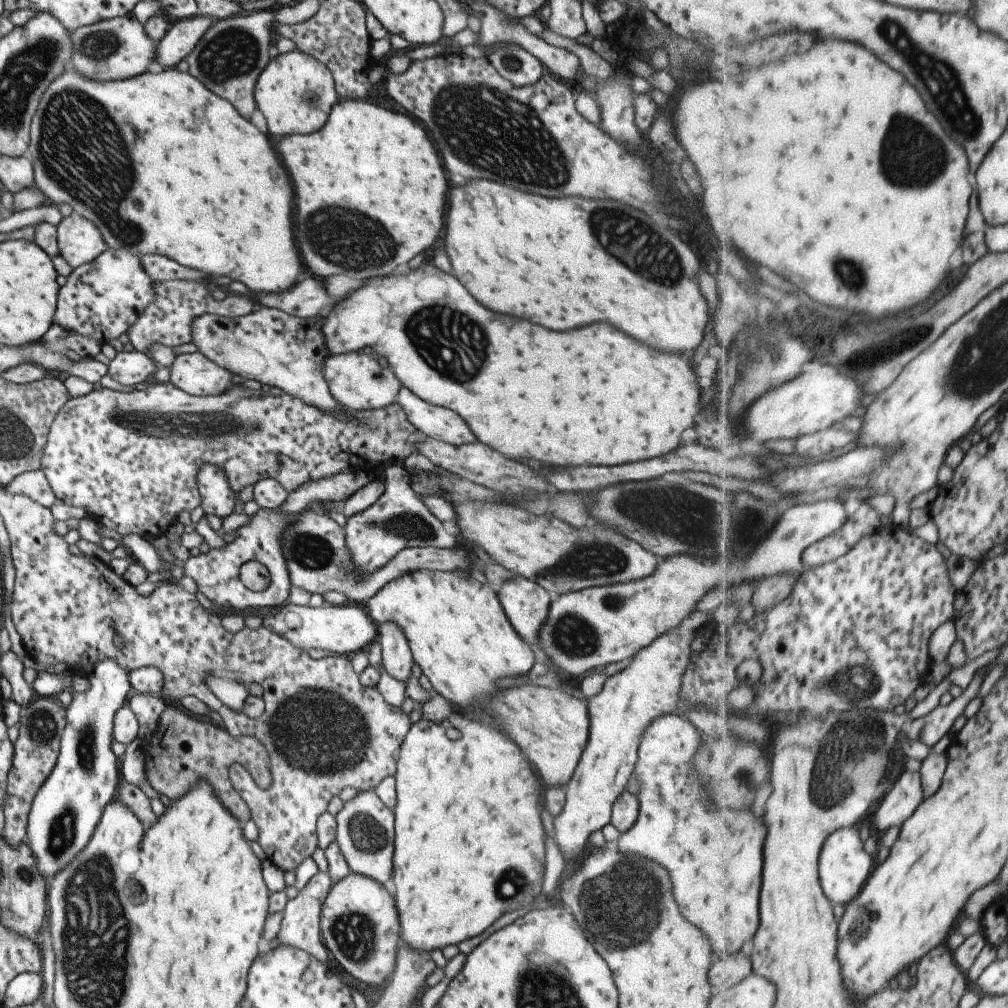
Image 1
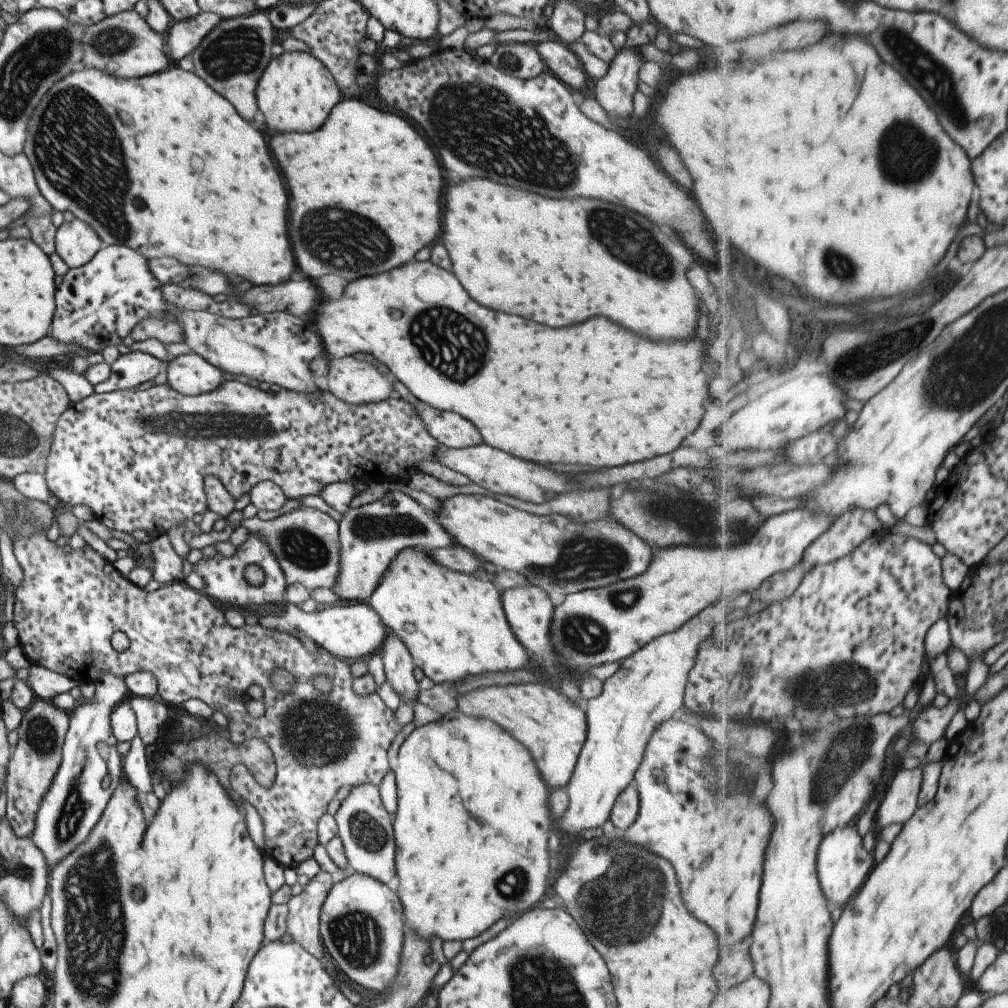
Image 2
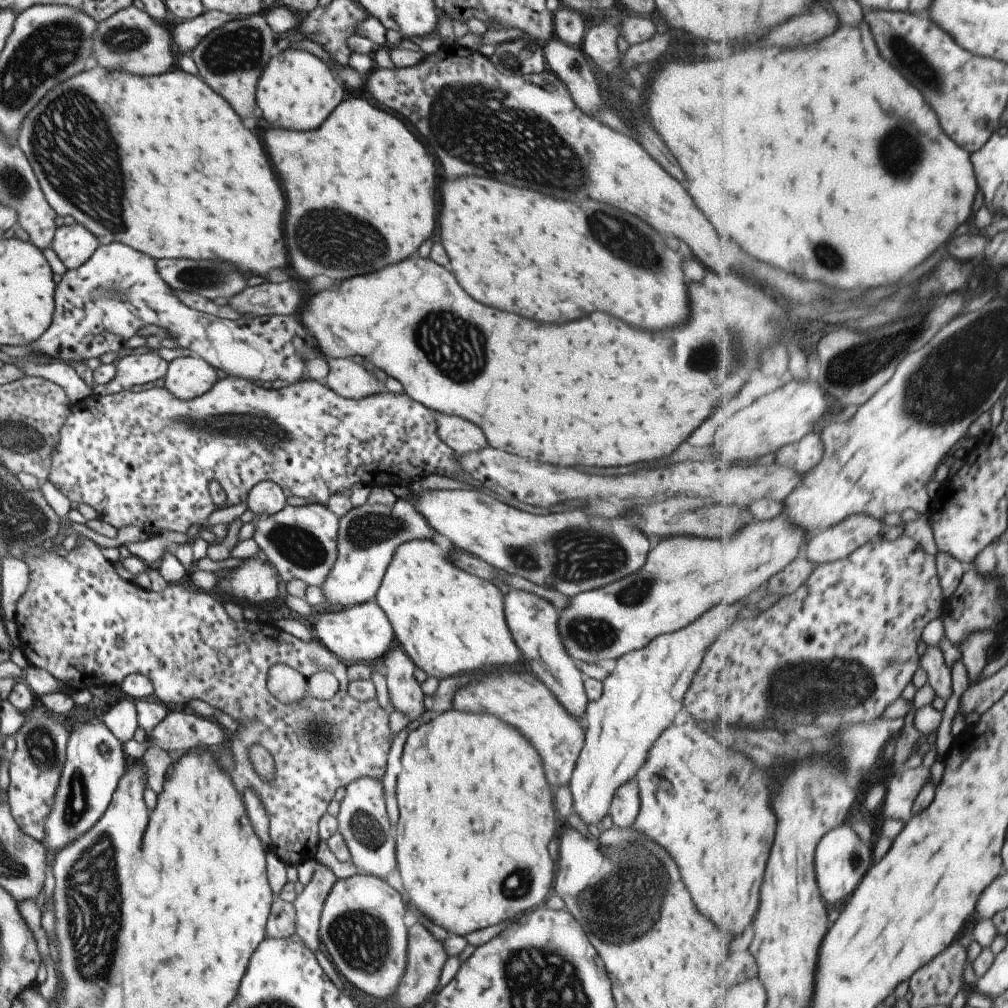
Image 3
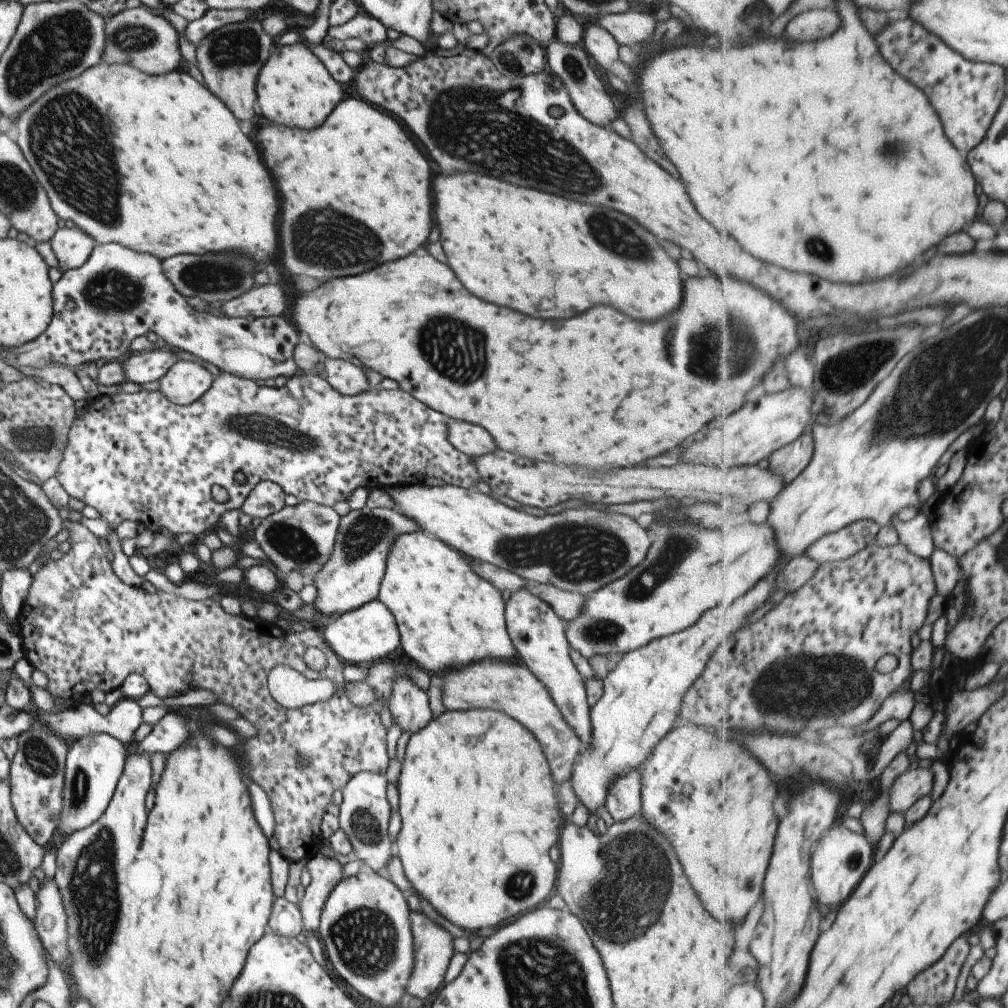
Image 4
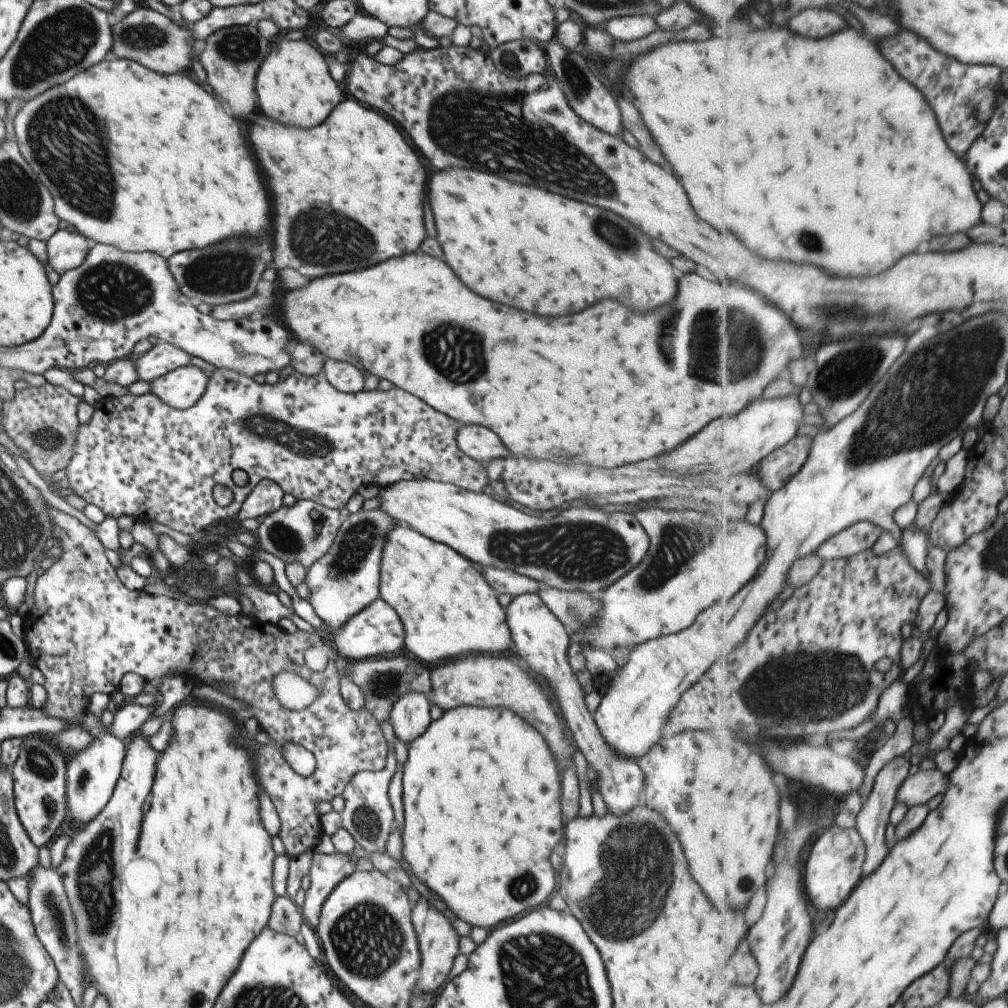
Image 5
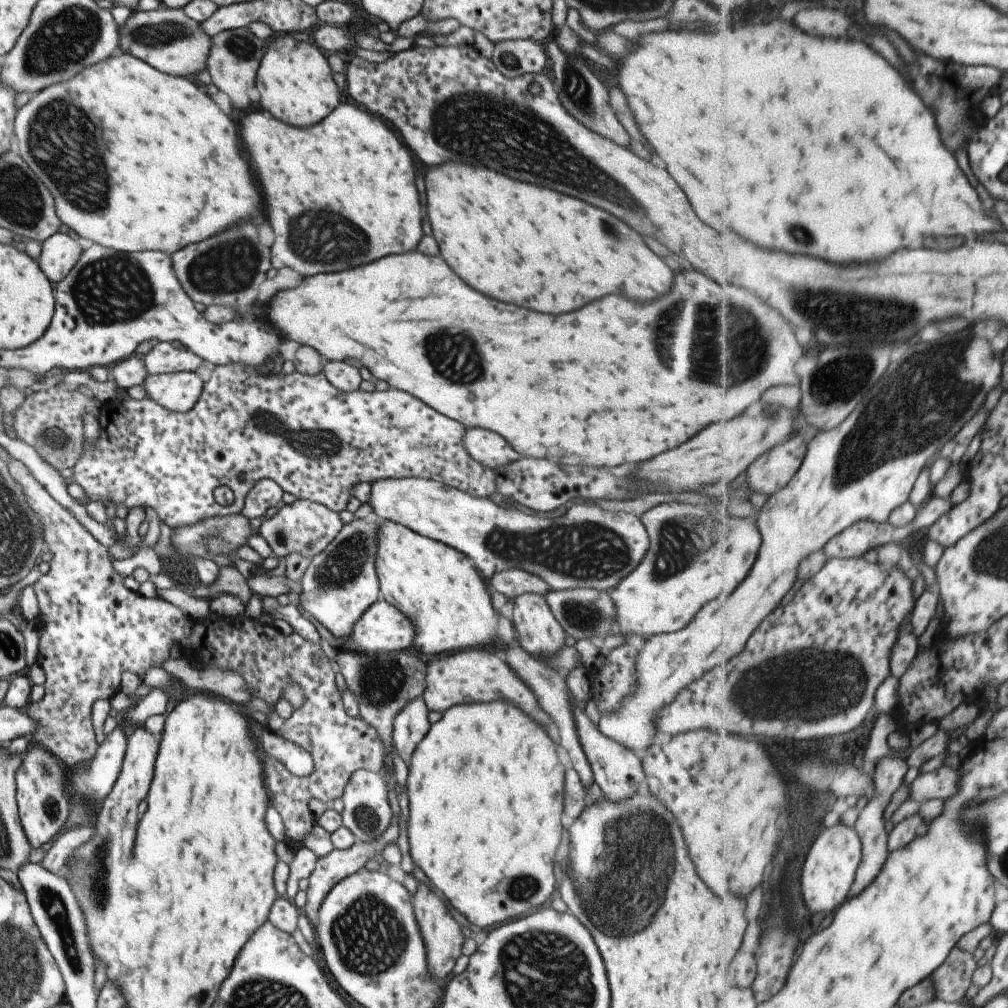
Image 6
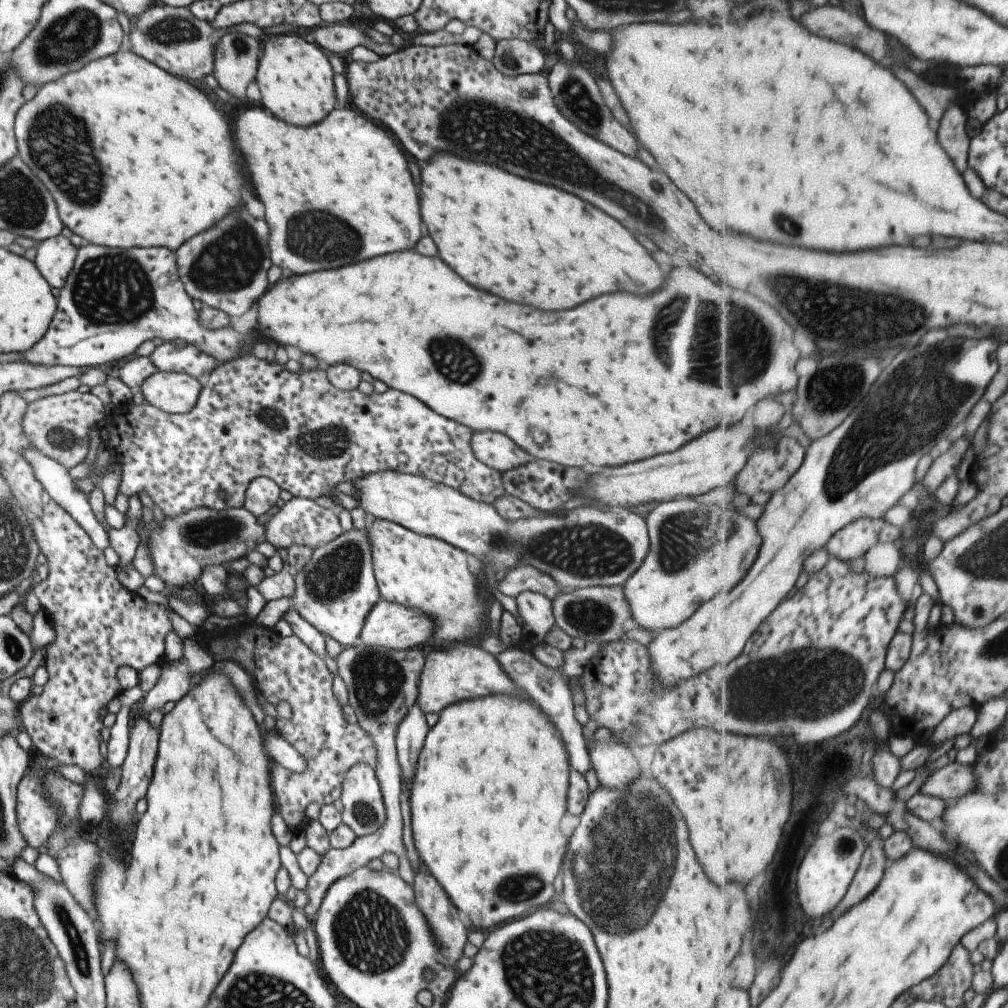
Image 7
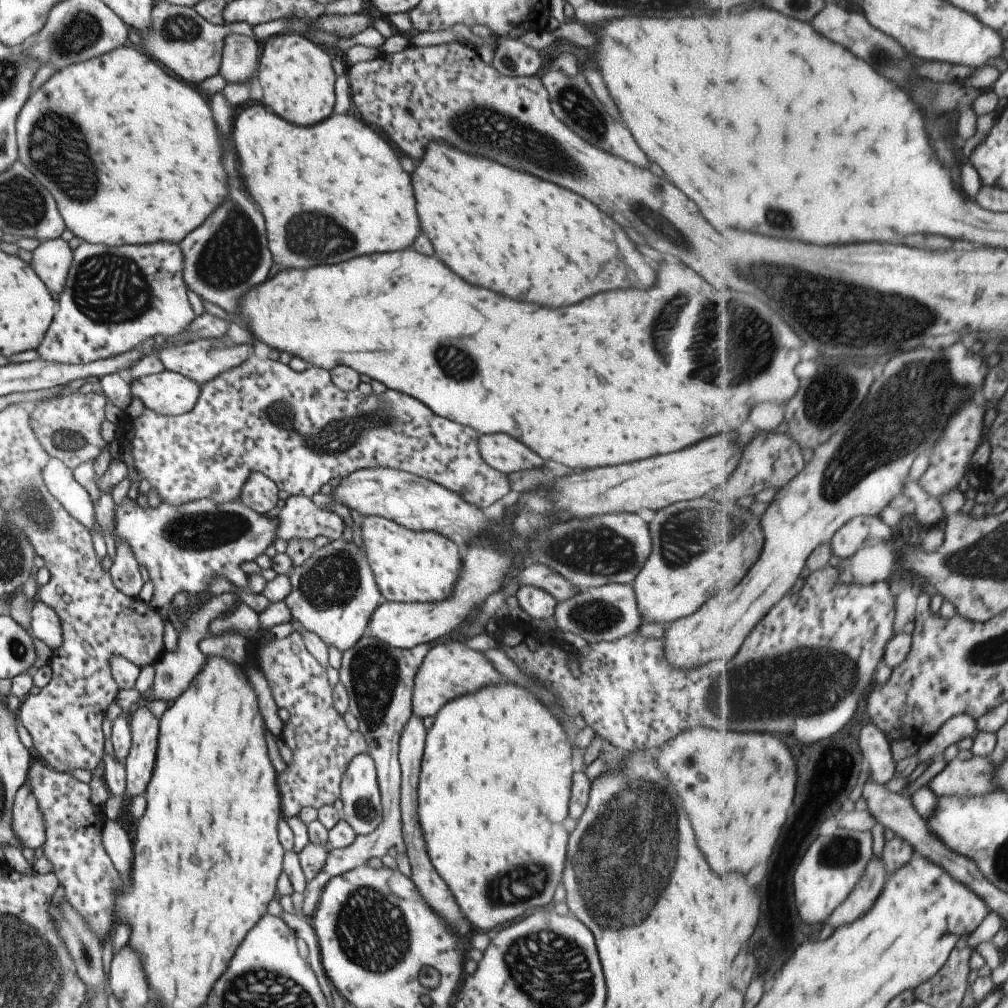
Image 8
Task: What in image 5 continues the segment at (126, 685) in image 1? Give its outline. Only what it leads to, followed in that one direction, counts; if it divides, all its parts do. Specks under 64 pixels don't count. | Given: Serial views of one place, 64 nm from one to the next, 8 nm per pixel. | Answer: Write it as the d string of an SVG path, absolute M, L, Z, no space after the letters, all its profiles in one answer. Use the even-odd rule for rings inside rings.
M109 733L94 740L83 750L68 757L67 762L67 812L78 827L88 825L108 805L115 785L120 779L127 743Z

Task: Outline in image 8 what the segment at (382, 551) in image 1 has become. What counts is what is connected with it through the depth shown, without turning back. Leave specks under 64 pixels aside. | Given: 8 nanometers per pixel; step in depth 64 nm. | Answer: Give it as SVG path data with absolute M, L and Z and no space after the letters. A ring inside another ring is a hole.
M341 538L314 551L304 564L289 574L291 592L284 602L293 620L308 632L340 652L346 652L366 633L367 626L383 596L366 560L363 545L349 544Z

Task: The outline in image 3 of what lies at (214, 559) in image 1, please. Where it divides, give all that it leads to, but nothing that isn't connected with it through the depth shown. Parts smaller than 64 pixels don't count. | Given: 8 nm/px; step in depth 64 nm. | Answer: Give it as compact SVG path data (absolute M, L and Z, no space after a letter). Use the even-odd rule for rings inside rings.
M260 552L252 558L245 558L242 566L231 571L220 571L218 588L240 597L237 602L260 604L278 598L280 575L269 560Z

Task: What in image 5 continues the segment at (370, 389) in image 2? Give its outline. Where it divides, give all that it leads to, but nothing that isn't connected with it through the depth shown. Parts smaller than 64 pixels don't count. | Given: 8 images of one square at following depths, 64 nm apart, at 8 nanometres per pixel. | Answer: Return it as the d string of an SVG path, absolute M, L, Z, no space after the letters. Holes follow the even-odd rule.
M326 358L322 372L327 382L342 393L357 394L364 391L365 378L358 364L354 366L354 363Z

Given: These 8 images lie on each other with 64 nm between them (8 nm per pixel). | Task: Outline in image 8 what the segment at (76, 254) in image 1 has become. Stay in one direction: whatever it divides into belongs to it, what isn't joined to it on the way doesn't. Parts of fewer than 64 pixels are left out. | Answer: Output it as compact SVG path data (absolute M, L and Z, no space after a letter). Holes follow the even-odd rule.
M60 237L48 239L42 241L31 253L30 266L38 278L44 281L48 290L62 294L74 256L68 242Z

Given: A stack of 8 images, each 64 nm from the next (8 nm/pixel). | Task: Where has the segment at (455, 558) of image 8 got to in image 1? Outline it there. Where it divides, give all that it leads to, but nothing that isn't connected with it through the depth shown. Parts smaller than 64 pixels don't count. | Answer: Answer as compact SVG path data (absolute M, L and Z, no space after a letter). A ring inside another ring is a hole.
M414 570L410 574L402 574L400 578L388 582L380 592L376 592L367 601L366 610L374 622L384 624L394 622L406 636L410 645L413 660L430 680L433 690L443 696L447 702L460 706L460 712L470 712L474 720L488 720L488 724L496 726L486 712L486 704L500 690L498 680L502 678L520 678L526 676L534 662L534 652L530 644L526 644L516 630L512 628L500 601L496 588L490 583L480 583L472 574L456 571Z

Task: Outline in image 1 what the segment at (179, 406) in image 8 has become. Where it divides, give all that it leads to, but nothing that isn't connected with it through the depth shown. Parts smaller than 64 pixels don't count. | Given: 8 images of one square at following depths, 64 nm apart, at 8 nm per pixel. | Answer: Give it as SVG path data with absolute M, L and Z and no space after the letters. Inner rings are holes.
M197 351L176 356L170 366L169 381L192 396L218 396L233 385L232 375Z

